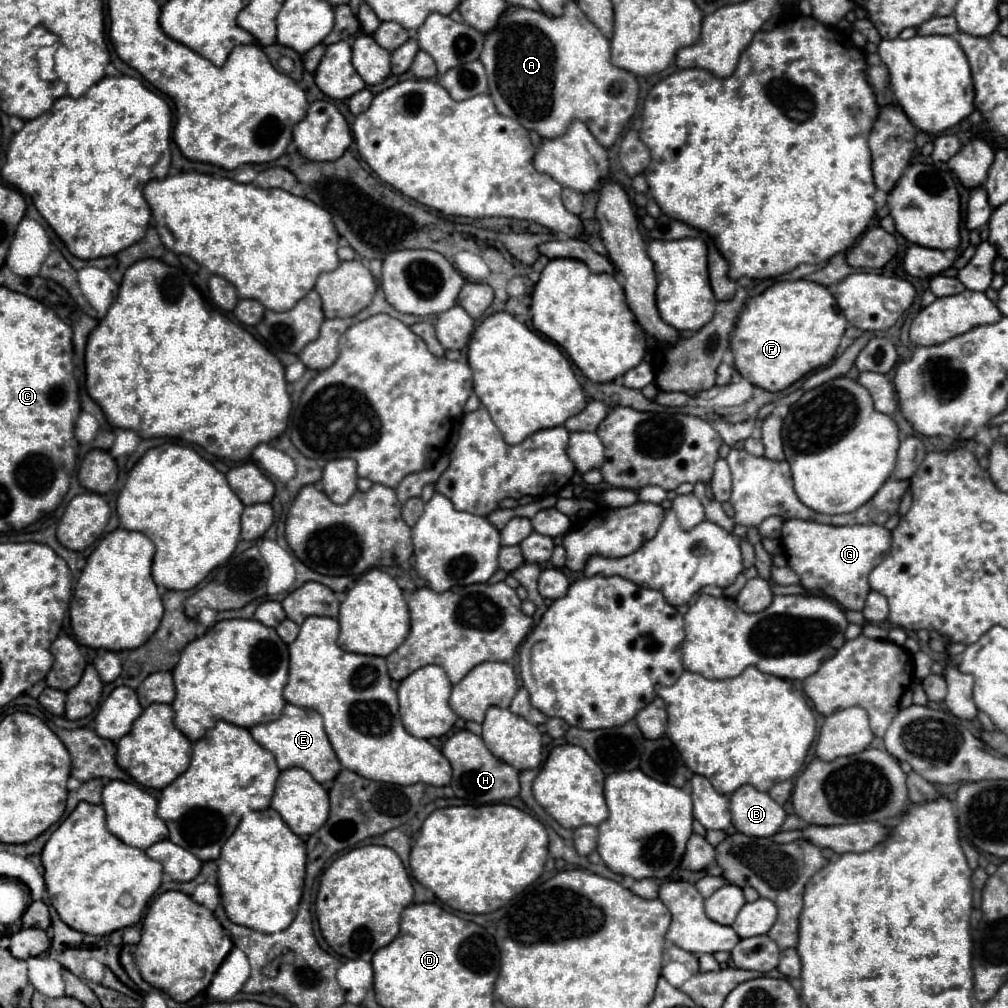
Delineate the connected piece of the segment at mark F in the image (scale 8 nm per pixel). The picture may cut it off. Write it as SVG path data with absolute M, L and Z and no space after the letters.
M810 280L778 282L746 302L746 306L736 322L736 330L734 330L734 336L730 342L730 348L734 354L734 366L754 386L760 386L768 392L780 392L780 390L792 386L802 376L806 376L808 372L812 372L820 366L826 366L834 358L846 326L848 326L846 316L838 310L836 298L832 296L830 288L810 282Z

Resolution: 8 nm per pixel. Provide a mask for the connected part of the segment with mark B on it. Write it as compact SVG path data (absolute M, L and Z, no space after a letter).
M748 784L730 796L730 812L734 828L752 838L774 836L786 820L786 812L778 802Z

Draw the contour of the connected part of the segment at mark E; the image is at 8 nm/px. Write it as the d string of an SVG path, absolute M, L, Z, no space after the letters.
M286 703L286 708L282 712L282 716L274 722L268 724L256 724L254 728L250 728L250 734L254 736L254 740L264 746L266 750L270 750L278 762L280 770L286 770L290 766L302 766L304 770L308 770L312 774L312 778L316 782L332 782L342 764L338 762L332 744L324 732L324 724L322 724L322 716L316 710L310 708L300 708L294 704Z

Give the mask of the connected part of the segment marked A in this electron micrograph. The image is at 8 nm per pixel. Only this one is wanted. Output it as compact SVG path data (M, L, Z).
M568 2L564 14L548 18L542 12L512 6L504 12L498 26L486 34L480 62L488 74L490 96L502 116L514 118L526 130L538 132L542 138L558 138L566 134L572 120L582 120L594 138L610 148L632 119L638 104L640 88L634 74L610 62L610 40L582 14L576 2Z

